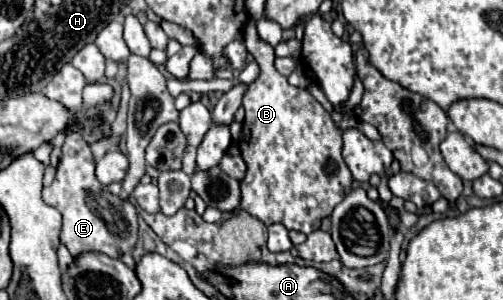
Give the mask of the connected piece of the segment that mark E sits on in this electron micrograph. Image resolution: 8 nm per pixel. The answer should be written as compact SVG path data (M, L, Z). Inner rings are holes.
M81 133L67 135L57 175L51 187L43 191L43 201L63 215L61 243L73 257L89 251L99 251L113 259L119 259L123 253L131 253L137 245L137 209L129 199L123 201L121 197L111 195L109 189L97 181L93 155Z

